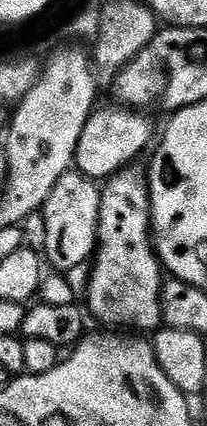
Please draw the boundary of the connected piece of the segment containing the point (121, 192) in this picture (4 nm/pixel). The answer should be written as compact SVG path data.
M123 169L116 175L111 175L108 182L105 184L104 190L102 191L102 209L101 215L98 218L98 248L96 251L96 258L93 260L92 266L94 269L89 272L89 286L88 296L90 295L90 309L88 307L89 314L94 314L96 318L102 323L107 323L107 328L110 329L133 329L138 333L146 333L142 331L150 331L154 333L163 326L162 321L162 284L164 282L164 268L159 260L158 252L152 246L152 216L150 213L150 193L147 184L138 175L133 175L133 170Z

